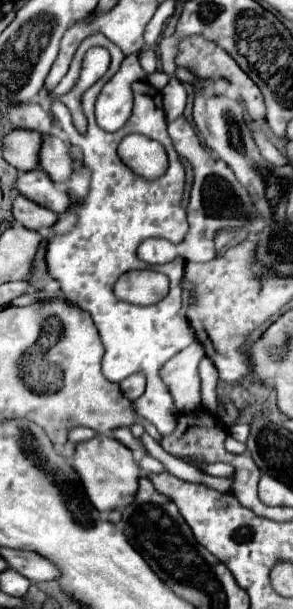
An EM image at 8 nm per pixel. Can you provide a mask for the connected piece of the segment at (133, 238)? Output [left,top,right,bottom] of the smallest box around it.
[46,33,196,435]

